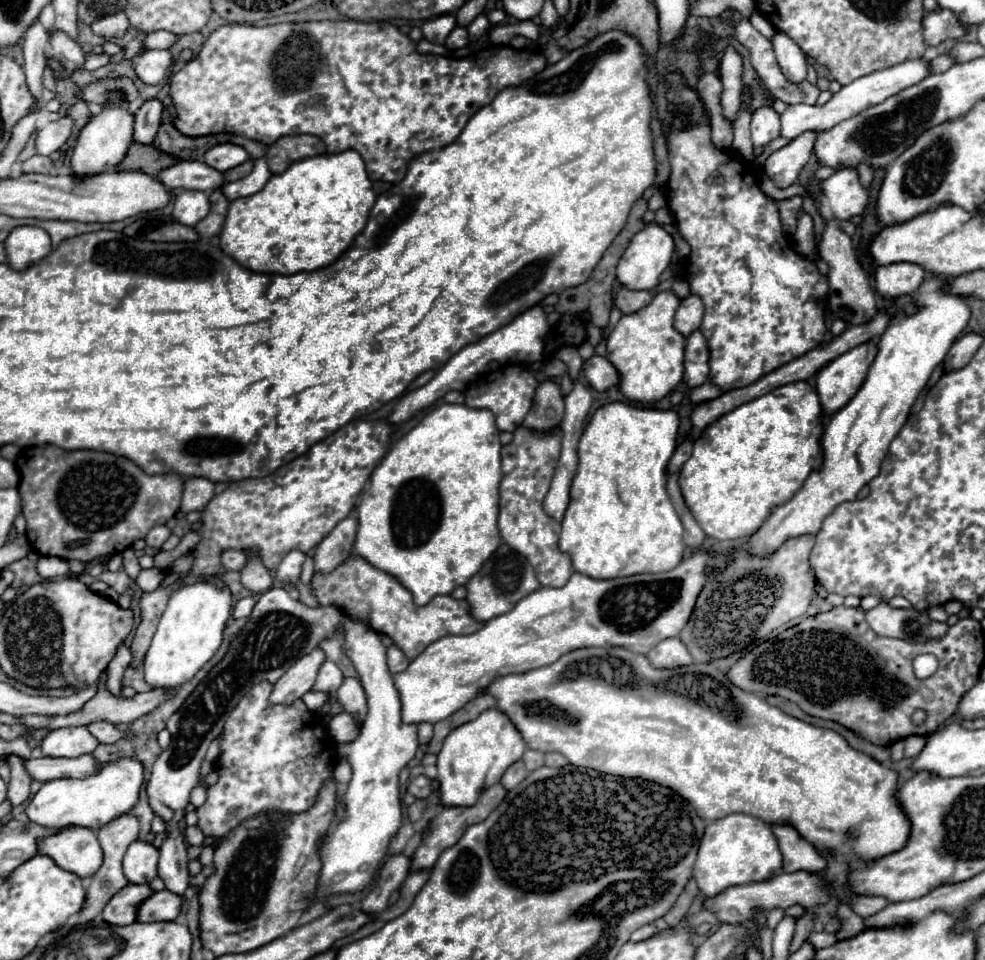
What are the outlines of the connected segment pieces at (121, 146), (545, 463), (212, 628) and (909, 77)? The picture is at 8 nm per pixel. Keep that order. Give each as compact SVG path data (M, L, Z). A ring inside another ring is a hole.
M112 90L106 96L108 100L102 104L100 114L90 116L86 126L80 130L80 136L76 140L76 148L72 152L72 174L76 176L90 176L100 174L116 168L122 158L126 156L126 150L133 143L134 114L128 110L128 100L122 90Z
M520 426L514 432L514 440L508 446L502 446L504 478L500 484L500 518L498 518L498 530L502 540L512 550L528 558L542 586L552 588L564 586L572 576L570 558L558 548L560 524L542 510L542 502L550 488L556 460L560 456L560 438L562 438L560 430L542 434L530 432Z
M200 580L174 590L144 658L146 682L154 688L178 688L180 684L190 680L220 648L222 632L228 618L232 616L232 608L234 596L226 584L218 586L210 580Z
M908 60L902 62L898 66L886 68L886 70L878 70L872 72L868 76L862 76L858 80L854 80L852 84L846 84L840 88L840 92L836 92L832 96L830 102L822 104L822 106L808 106L808 104L792 104L786 108L786 112L780 116L782 120L782 130L780 136L792 140L796 136L800 136L806 130L814 130L814 132L824 132L824 128L834 128L836 124L840 124L842 120L848 120L856 114L860 114L864 108L870 108L872 104L880 104L884 102L888 96L892 96L892 92L900 92L900 88L908 88L912 84L918 84L920 80L924 80L924 76L928 76L928 62L924 60Z

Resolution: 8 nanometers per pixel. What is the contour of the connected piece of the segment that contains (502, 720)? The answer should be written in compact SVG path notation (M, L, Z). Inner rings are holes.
M498 708L484 710L476 720L458 726L446 736L444 746L438 754L436 766L438 766L442 804L472 806L484 788L496 784L502 778L504 770L522 758L524 750L526 742L520 736L518 728Z

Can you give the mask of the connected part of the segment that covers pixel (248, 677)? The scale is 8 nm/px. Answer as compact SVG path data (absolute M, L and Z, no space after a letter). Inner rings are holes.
M284 588L266 590L264 594L260 594L246 628L230 644L222 662L218 662L208 672L208 676L196 686L196 690L188 696L182 708L170 716L168 730L172 734L172 744L154 762L152 776L146 784L146 794L152 810L168 822L168 838L160 846L158 876L164 880L170 892L184 894L190 884L190 858L186 854L184 836L178 828L178 822L184 818L184 808L188 804L192 788L198 786L200 764L206 756L210 742L218 738L234 704L254 682L276 682L294 662L312 652L320 644L320 640L326 638L326 630L322 626L322 618L326 618L326 614L328 608L308 608L302 602L290 598Z

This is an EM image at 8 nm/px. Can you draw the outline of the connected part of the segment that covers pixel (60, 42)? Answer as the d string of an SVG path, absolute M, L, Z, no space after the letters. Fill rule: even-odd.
M50 30L50 52L56 60L62 62L62 66L68 72L80 70L84 64L84 52L82 48L66 34L60 30Z

